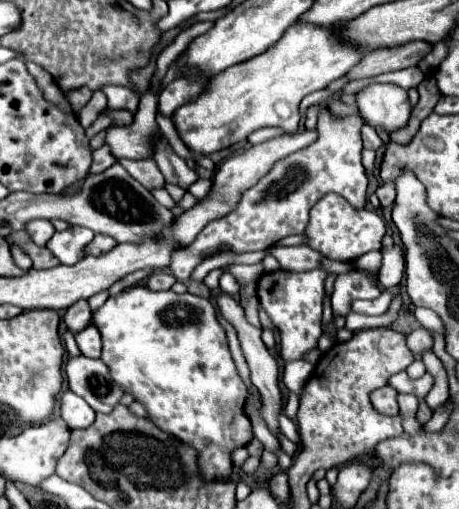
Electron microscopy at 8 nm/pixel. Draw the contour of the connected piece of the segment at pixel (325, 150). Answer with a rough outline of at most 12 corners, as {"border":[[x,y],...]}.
{"border":[[360,116],[318,118],[318,140],[210,222],[170,272],[222,248],[266,250],[302,234],[326,194],[366,206]]}

